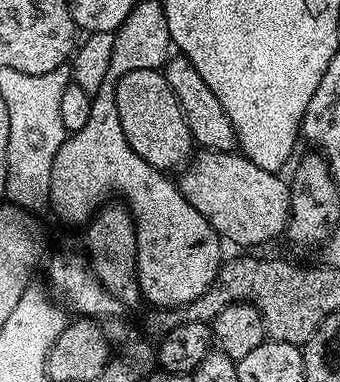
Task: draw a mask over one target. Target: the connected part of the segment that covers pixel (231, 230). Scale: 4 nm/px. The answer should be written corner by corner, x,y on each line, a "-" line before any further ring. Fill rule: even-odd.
201,150
179,175
178,186
182,197
186,197
186,201
190,201
190,205
194,205
206,221
210,221
221,240
228,242
229,239
240,247
256,247
259,243
268,243
285,234
290,222
290,187
285,180
284,183
280,180
277,172
258,169
258,165
242,153

